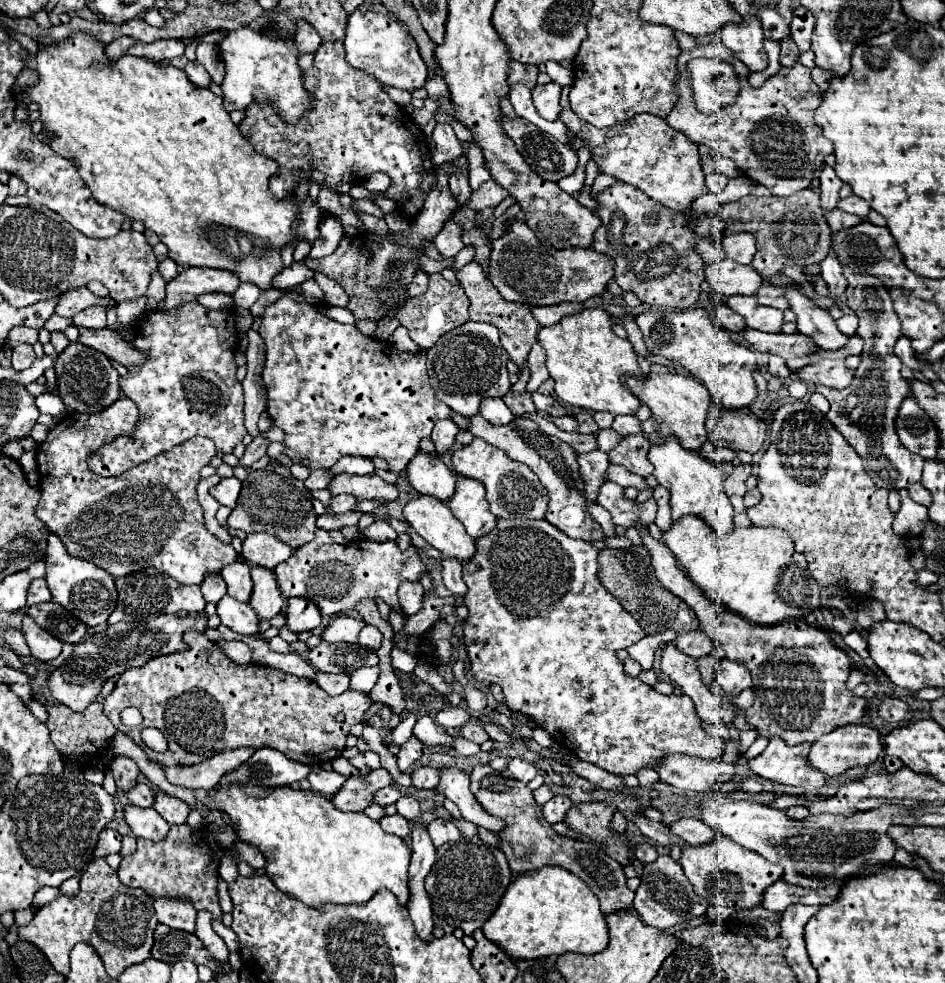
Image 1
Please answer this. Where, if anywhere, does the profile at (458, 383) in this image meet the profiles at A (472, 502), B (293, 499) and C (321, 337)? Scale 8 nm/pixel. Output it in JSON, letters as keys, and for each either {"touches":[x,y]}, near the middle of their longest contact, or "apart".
{"A":"apart","B":"apart","C":{"touches":[432,387]}}

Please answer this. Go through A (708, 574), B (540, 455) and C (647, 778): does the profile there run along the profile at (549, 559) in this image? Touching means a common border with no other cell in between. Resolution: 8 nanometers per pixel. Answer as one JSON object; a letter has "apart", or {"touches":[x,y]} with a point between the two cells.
{"A":"apart","B":{"touches":[564,531]},"C":{"touches":[643,767]}}

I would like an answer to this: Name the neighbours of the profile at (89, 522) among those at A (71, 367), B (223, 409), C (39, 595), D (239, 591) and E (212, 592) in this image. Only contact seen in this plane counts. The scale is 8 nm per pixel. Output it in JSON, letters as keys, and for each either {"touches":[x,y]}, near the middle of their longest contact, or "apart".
{"A":{"touches":[94,412]},"B":{"touches":[132,432]},"C":"apart","D":{"touches":[226,564]},"E":{"touches":[208,574]}}

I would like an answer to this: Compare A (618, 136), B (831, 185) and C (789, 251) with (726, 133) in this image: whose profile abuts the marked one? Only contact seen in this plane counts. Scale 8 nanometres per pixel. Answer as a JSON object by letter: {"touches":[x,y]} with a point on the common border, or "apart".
{"A":{"touches":[680,132]},"B":{"touches":[819,169]},"C":{"touches":[789,195]}}

